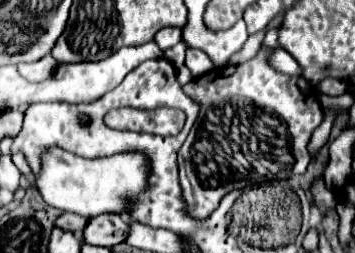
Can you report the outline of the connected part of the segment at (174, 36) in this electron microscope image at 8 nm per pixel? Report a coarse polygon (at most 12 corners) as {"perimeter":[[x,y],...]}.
{"perimeter":[[161,28],[155,42],[165,52],[181,42],[181,28]]}

